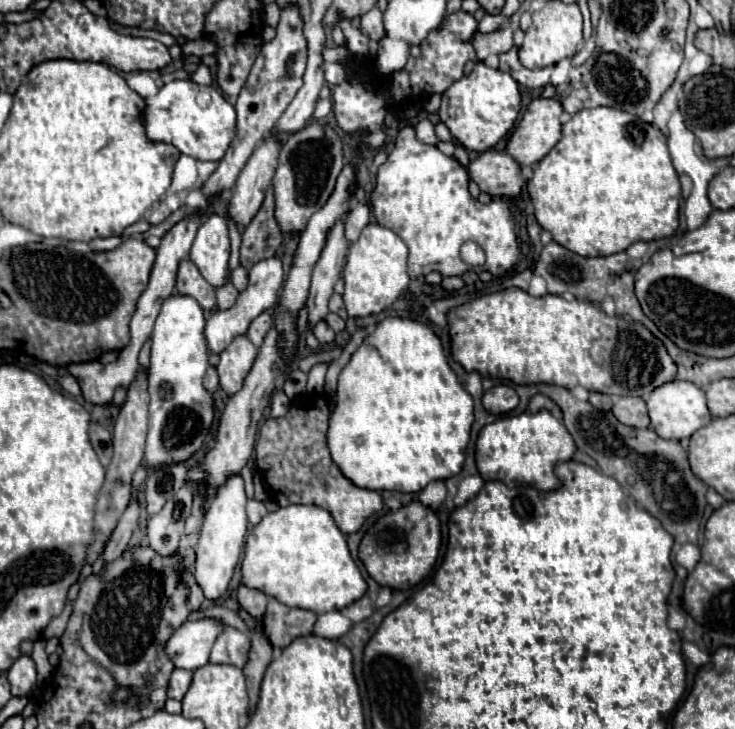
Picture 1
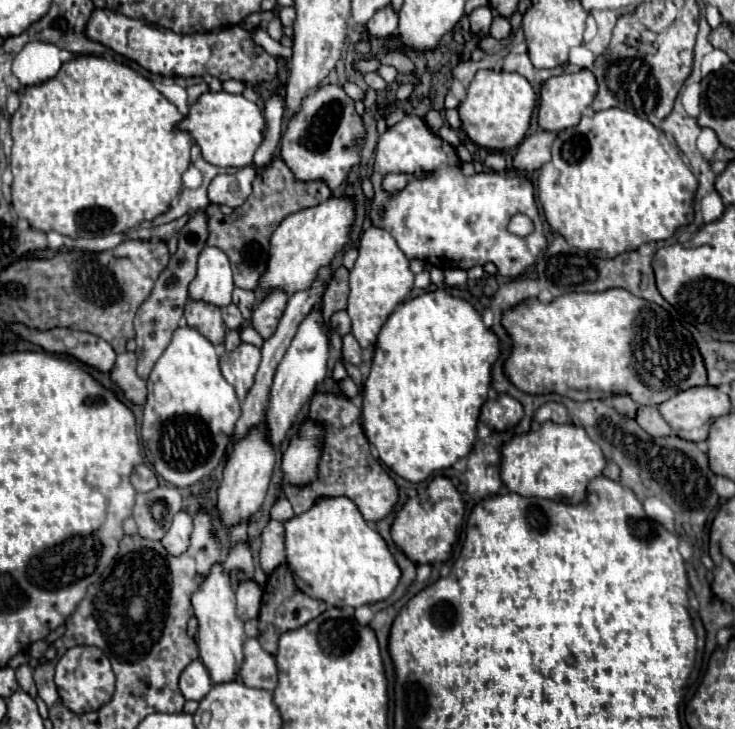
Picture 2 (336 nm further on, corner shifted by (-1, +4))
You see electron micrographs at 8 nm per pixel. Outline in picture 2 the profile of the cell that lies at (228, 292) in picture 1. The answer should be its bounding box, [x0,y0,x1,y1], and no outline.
[221,304,245,330]

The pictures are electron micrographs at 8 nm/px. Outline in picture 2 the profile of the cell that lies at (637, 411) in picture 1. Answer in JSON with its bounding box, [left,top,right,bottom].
[635,406,671,436]

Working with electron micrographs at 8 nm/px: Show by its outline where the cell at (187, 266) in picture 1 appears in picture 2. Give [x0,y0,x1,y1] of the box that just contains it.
[185,298,225,346]

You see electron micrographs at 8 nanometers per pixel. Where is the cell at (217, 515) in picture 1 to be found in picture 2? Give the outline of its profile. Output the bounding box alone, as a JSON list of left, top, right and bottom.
[193,562,243,684]

